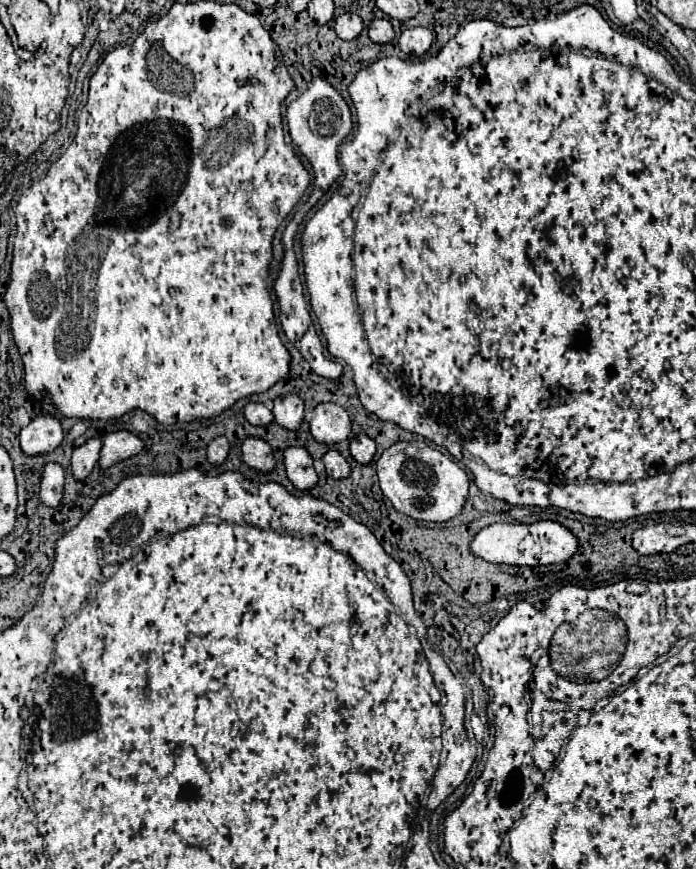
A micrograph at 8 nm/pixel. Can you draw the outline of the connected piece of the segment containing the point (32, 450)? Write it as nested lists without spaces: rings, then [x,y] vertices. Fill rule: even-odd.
[[[44,413],[32,419],[20,431],[20,447],[26,455],[48,453],[62,443],[62,425],[56,417]]]

